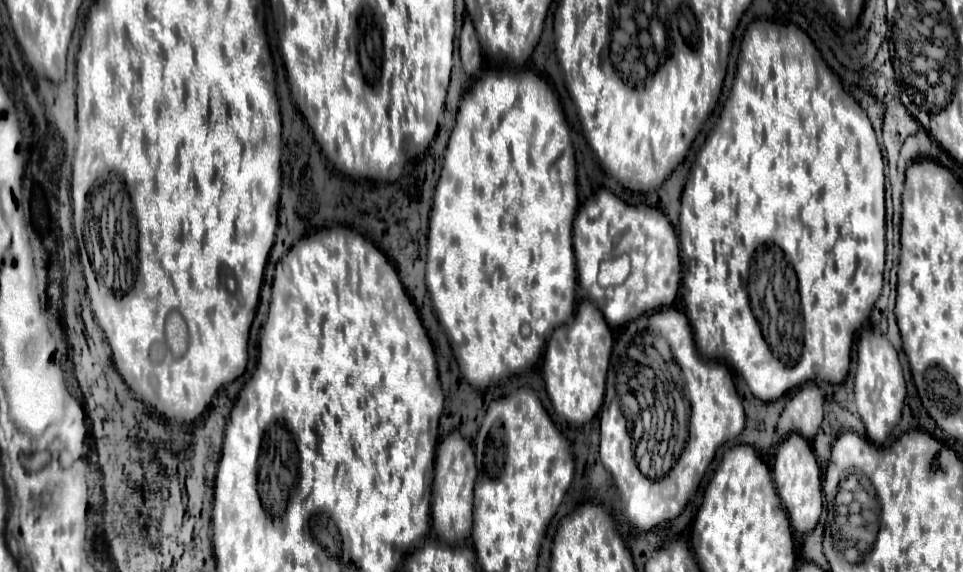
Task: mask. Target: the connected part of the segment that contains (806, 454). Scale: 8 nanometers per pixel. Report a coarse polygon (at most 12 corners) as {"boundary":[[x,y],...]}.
{"boundary":[[800,434],[778,446],[772,478],[792,528],[812,532],[822,480]]}

